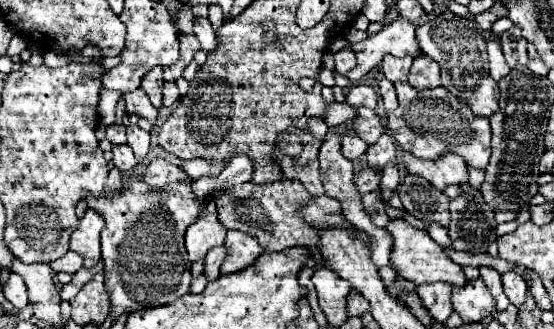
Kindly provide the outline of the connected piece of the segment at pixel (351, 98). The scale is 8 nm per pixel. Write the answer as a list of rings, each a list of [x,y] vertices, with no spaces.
[[[353,85],[347,91],[347,103],[353,107],[369,107],[375,109],[377,107],[377,93],[373,87],[369,85]]]

